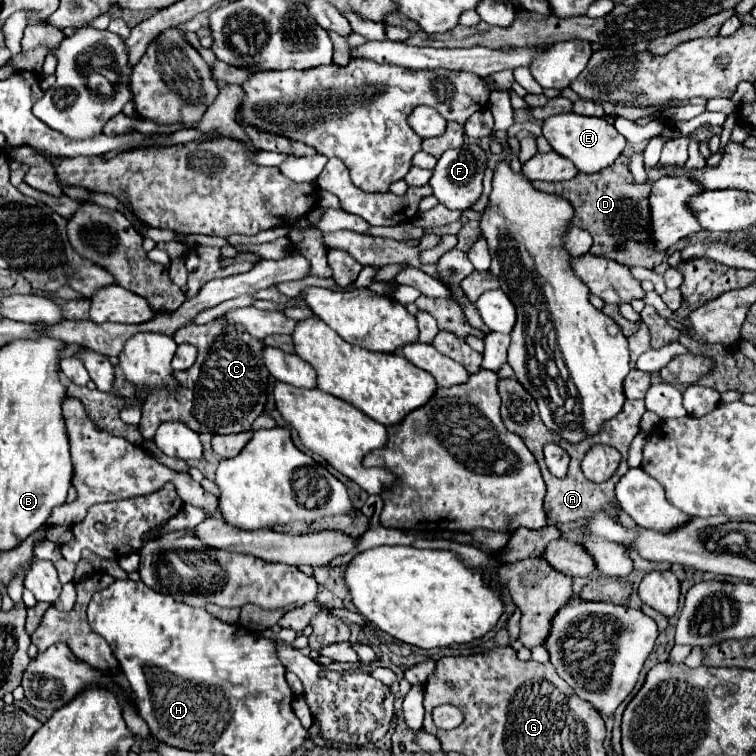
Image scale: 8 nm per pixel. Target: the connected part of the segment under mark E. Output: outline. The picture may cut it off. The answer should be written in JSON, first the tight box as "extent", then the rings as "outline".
{"extent":[542,112,628,174],"outline":[[[574,112],[556,114],[556,116],[546,118],[542,124],[542,134],[550,142],[554,152],[568,158],[578,168],[578,172],[586,172],[586,174],[598,172],[598,170],[614,164],[614,160],[622,154],[624,146],[628,144],[626,138],[604,118],[580,116]]]}

